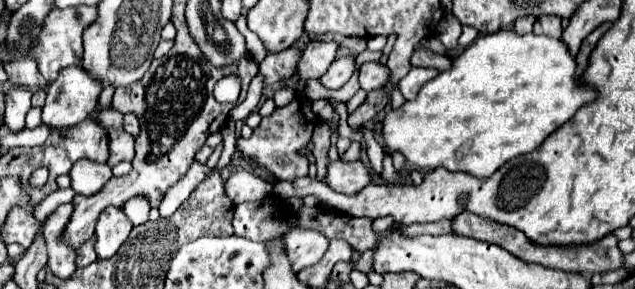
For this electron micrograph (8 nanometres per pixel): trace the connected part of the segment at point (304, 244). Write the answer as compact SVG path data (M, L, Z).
M292 229L282 237L284 251L292 265L292 271L298 273L306 267L312 267L328 249L326 237L310 231L310 229Z

